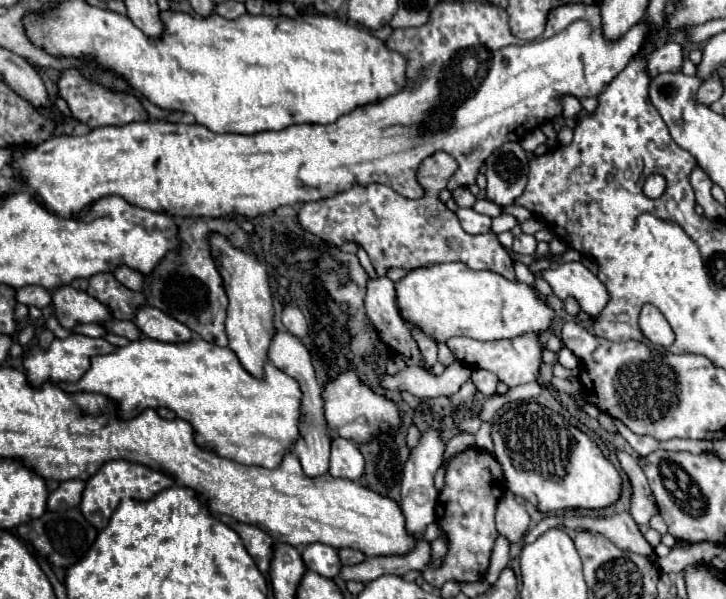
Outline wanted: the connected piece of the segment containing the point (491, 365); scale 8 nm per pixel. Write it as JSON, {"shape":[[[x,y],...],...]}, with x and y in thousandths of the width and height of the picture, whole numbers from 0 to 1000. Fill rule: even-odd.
{"shape":[[[723,556],[720,563],[690,566],[690,569],[657,569],[649,563],[624,563],[616,569],[616,579],[624,586],[624,593],[632,603],[638,603],[649,613],[679,619],[698,646],[737,636],[742,629],[742,613],[748,606],[748,599],[745,599],[748,579],[745,579],[740,556]]]}

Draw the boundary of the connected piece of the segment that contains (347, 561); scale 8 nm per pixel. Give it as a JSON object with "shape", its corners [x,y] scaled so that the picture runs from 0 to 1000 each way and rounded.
{"shape":[[[470,917],[467,920],[467,930],[470,930],[470,937],[472,937],[472,943],[492,943],[492,940],[500,940],[506,930],[497,923],[497,920],[492,920],[492,917]]]}

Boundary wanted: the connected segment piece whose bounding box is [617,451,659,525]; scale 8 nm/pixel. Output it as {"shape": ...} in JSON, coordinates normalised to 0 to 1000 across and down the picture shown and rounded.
{"shape":[[[850,753],[853,773],[858,780],[858,786],[864,790],[866,803],[869,803],[869,816],[872,816],[872,833],[869,833],[869,860],[875,866],[877,876],[894,876],[897,863],[908,860],[908,850],[902,843],[902,830],[897,830],[897,816],[891,806],[888,790],[883,786],[880,773],[875,763],[869,763],[861,753]]]}

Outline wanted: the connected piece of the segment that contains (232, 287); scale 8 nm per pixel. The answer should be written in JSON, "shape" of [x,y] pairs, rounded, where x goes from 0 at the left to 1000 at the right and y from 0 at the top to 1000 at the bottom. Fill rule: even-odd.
{"shape":[[[288,389],[288,409],[293,436],[307,462],[307,479],[315,496],[313,513],[313,563],[315,579],[329,596],[332,609],[351,629],[362,629],[362,606],[368,603],[368,583],[376,563],[376,506],[373,506],[373,479],[362,436],[337,416],[326,416],[318,409],[313,396],[304,389]]]}

